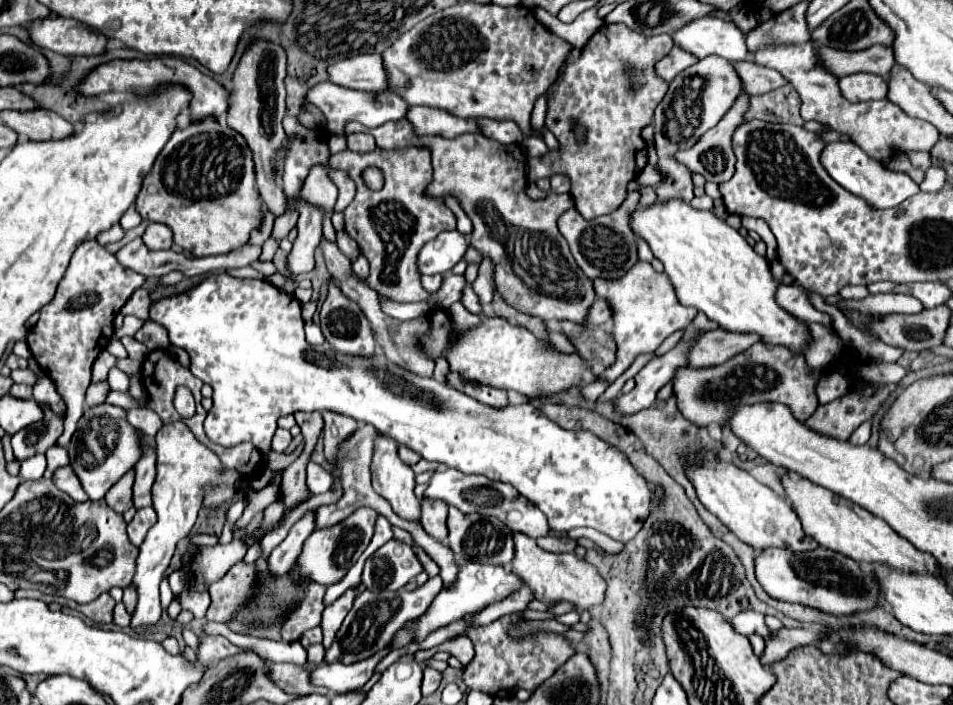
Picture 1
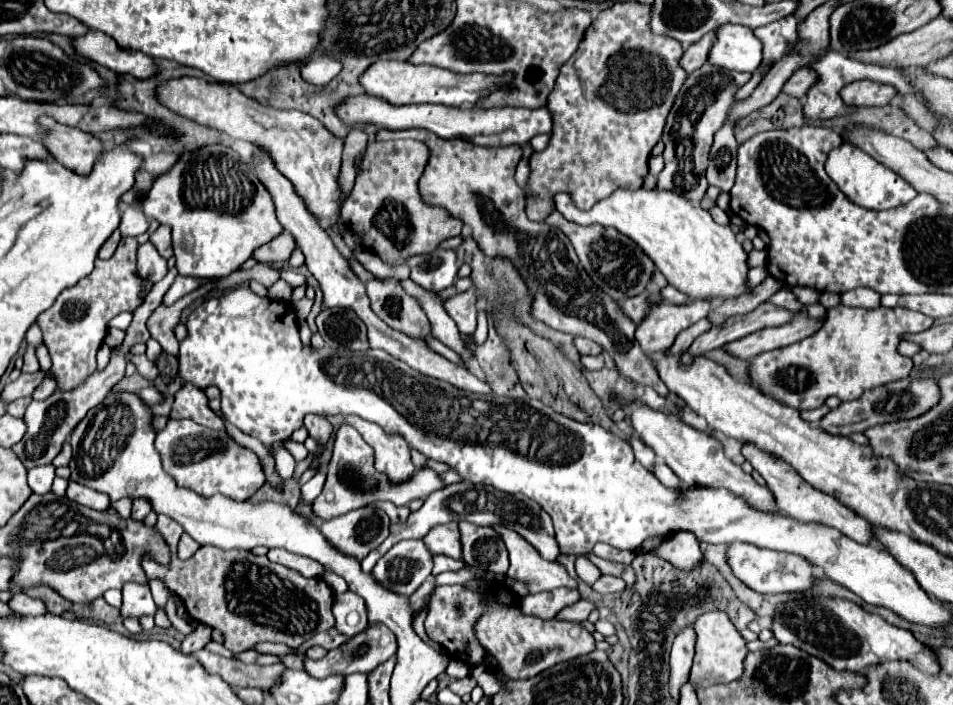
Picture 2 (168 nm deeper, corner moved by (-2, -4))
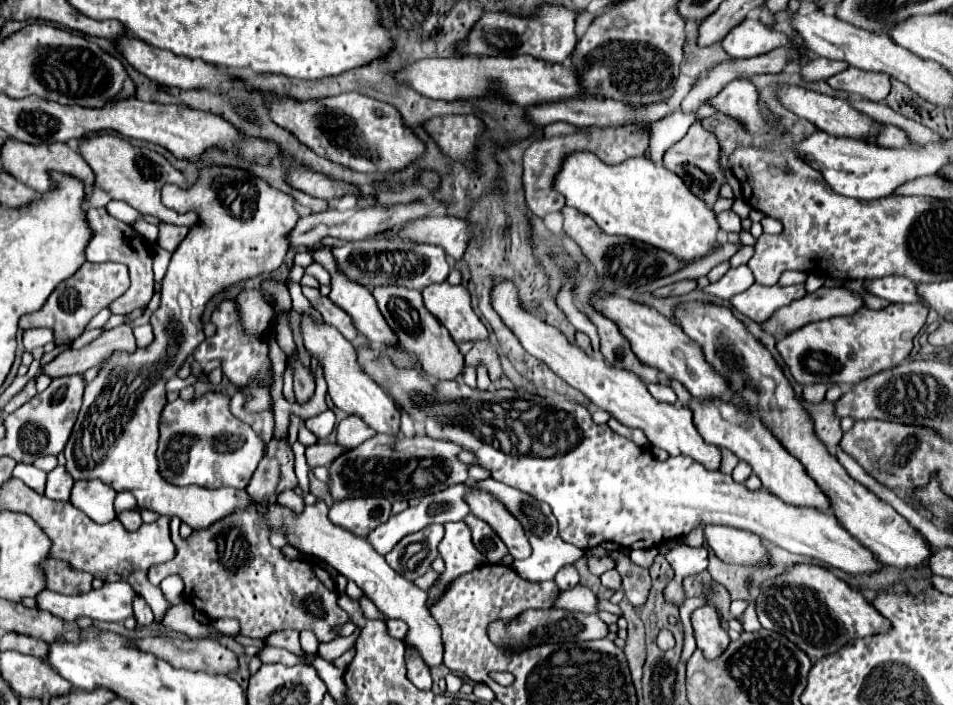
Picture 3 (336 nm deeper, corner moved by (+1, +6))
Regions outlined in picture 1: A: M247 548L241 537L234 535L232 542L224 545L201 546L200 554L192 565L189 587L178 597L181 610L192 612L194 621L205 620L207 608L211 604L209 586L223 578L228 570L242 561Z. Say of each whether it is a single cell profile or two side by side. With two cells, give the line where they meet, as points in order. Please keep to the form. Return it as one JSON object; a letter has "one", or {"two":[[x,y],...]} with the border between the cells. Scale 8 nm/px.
{"A":"one"}

